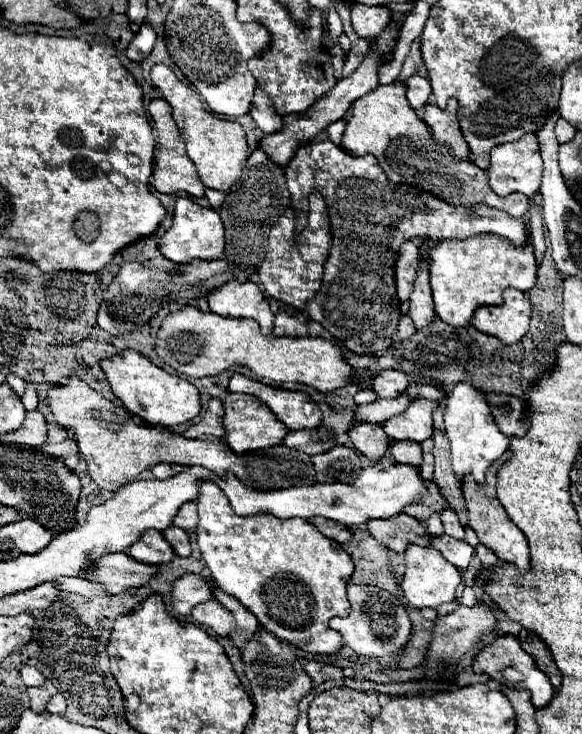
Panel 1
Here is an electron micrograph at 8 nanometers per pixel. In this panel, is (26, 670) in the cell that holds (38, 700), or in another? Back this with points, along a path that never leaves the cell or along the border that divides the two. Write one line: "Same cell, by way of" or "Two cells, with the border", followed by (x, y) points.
Two cells, with the border (26, 687), (41, 686), (46, 681), (46, 679)

